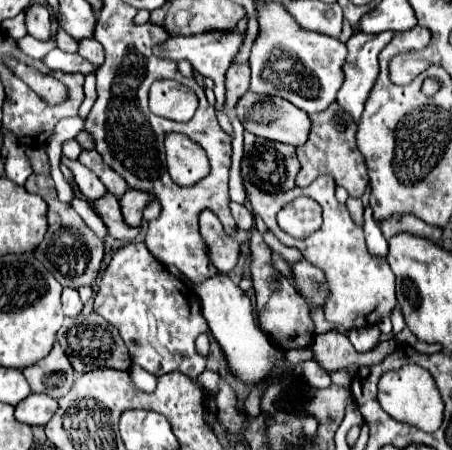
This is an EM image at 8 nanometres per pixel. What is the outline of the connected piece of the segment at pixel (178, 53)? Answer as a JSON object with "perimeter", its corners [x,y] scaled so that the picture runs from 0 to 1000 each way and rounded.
{"perimeter":[[[445,73],[445,78],[427,78],[427,82],[400,82],[400,78],[378,78],[369,82],[361,96],[343,100],[338,104],[338,122],[343,127],[356,127],[356,131],[378,131],[387,140],[396,136],[418,136],[431,158],[440,158],[449,171],[467,171],[476,180],[473,209],[480,216],[480,233],[476,233],[476,251],[485,276],[491,287],[511,304],[518,302],[515,284],[504,258],[498,251],[489,251],[489,238],[493,238],[493,220],[498,220],[498,189],[493,189],[493,176],[498,176],[498,158],[507,153],[507,144],[515,140],[515,127],[520,118],[529,113],[533,104],[533,91],[538,91],[538,78],[493,78],[493,73]]]}

